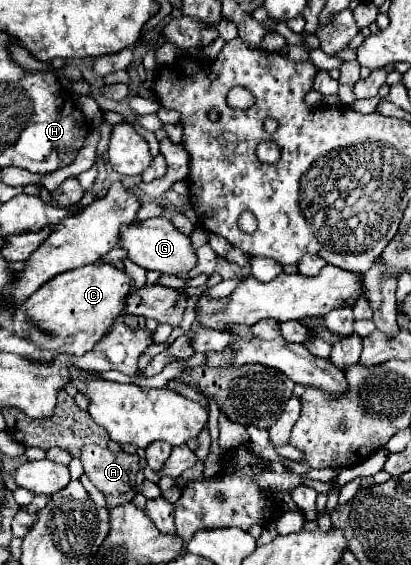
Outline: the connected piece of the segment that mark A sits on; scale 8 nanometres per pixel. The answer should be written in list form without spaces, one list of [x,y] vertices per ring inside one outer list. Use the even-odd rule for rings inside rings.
[[[87,446],[81,452],[85,474],[105,494],[107,508],[135,498],[139,456],[113,452],[107,446]]]

